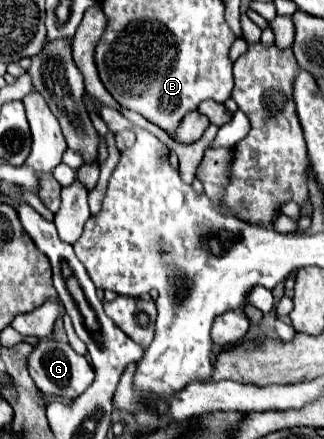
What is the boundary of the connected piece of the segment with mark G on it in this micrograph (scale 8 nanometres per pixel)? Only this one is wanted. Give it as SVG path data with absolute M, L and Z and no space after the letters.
M40 339L34 351L28 355L28 373L36 381L36 387L46 395L62 395L62 397L80 397L90 383L94 381L94 369L86 357L78 355L70 343L56 339Z

